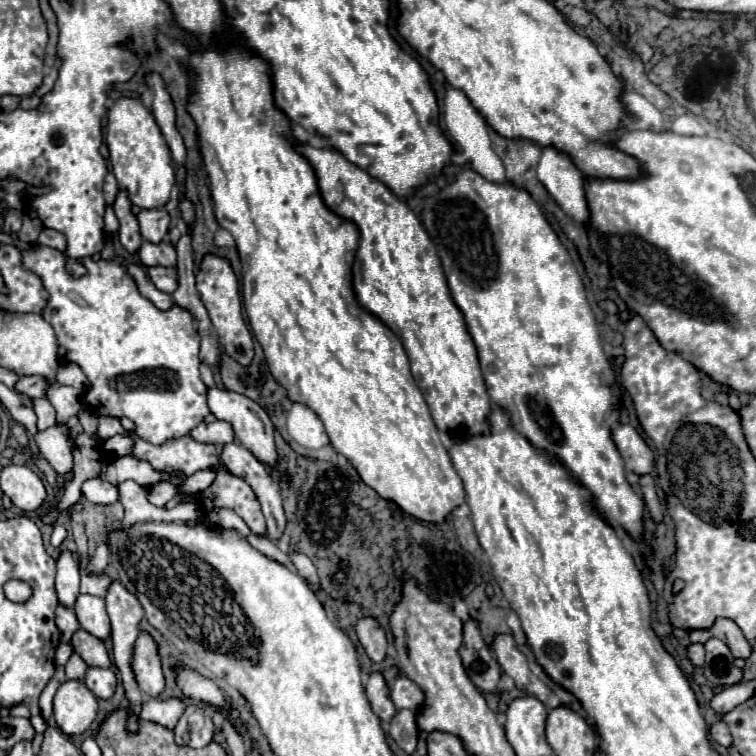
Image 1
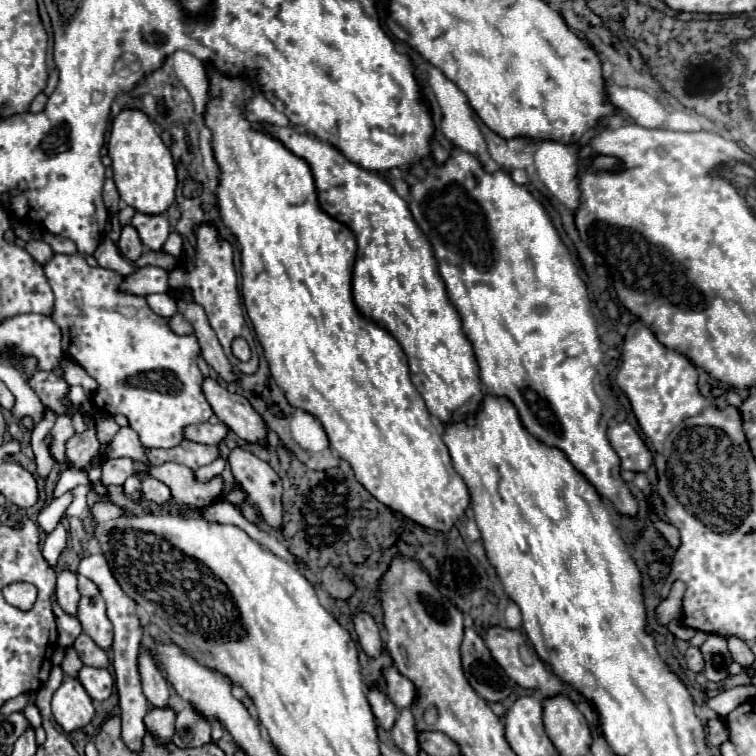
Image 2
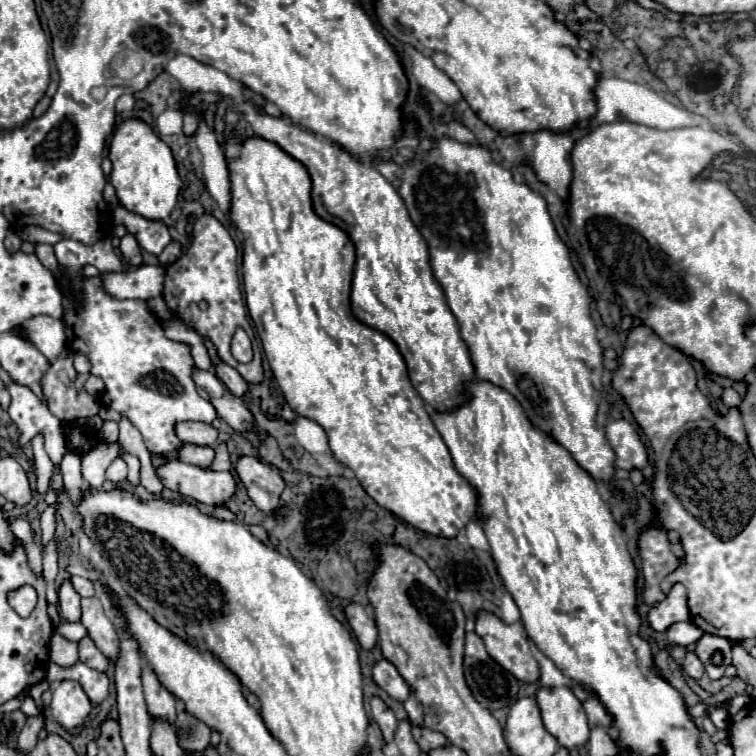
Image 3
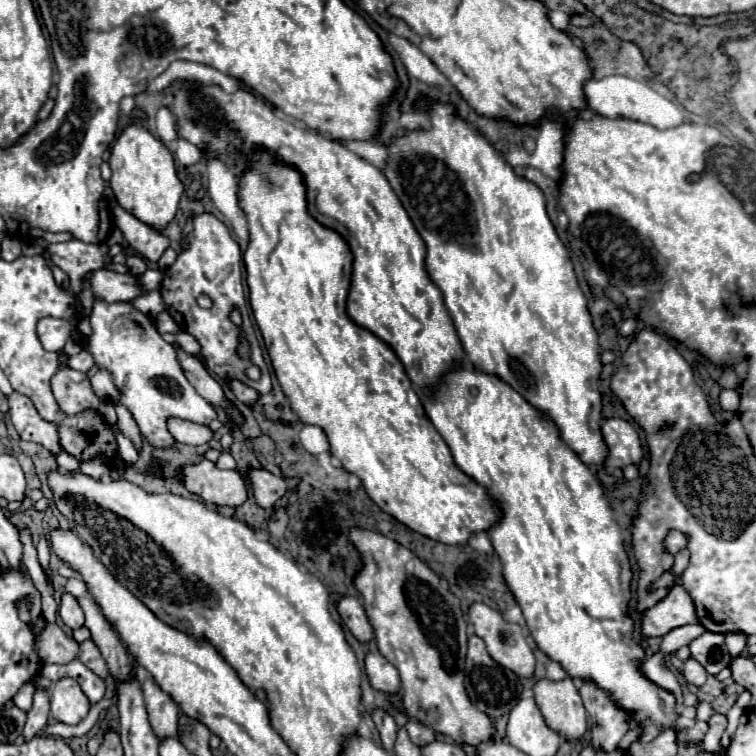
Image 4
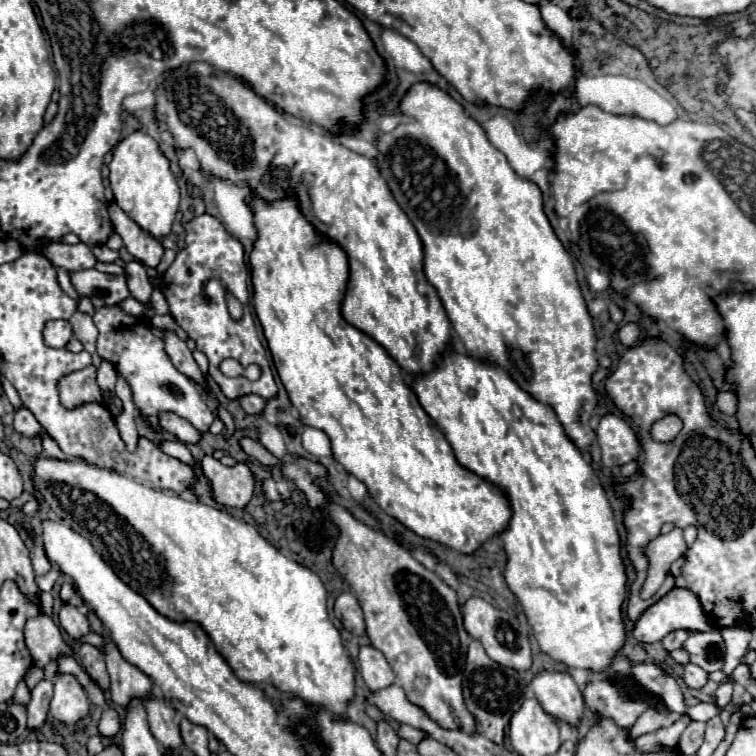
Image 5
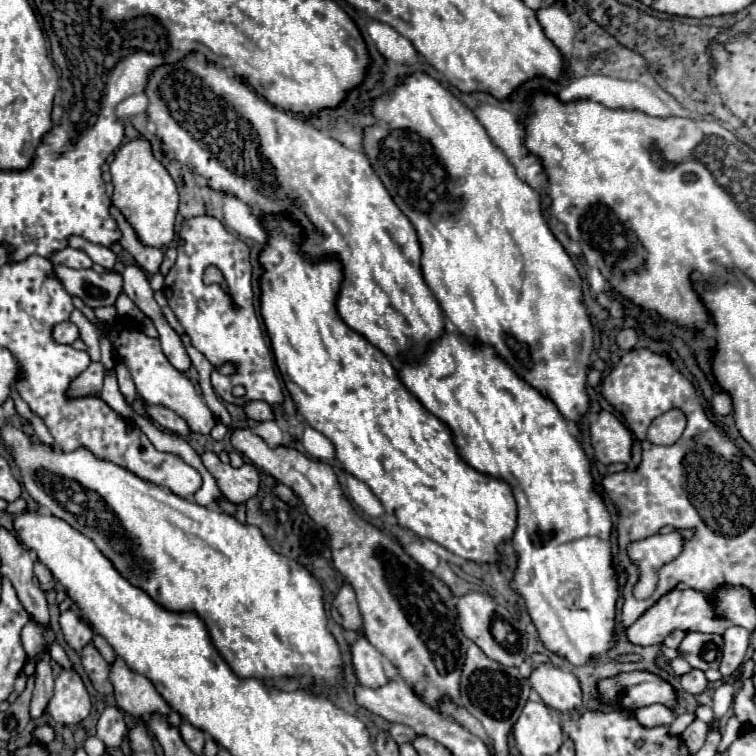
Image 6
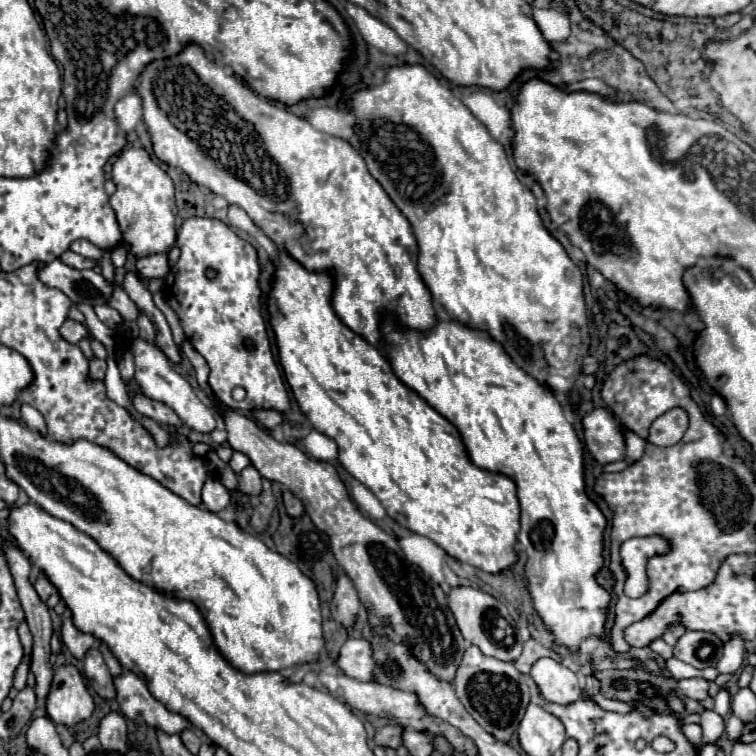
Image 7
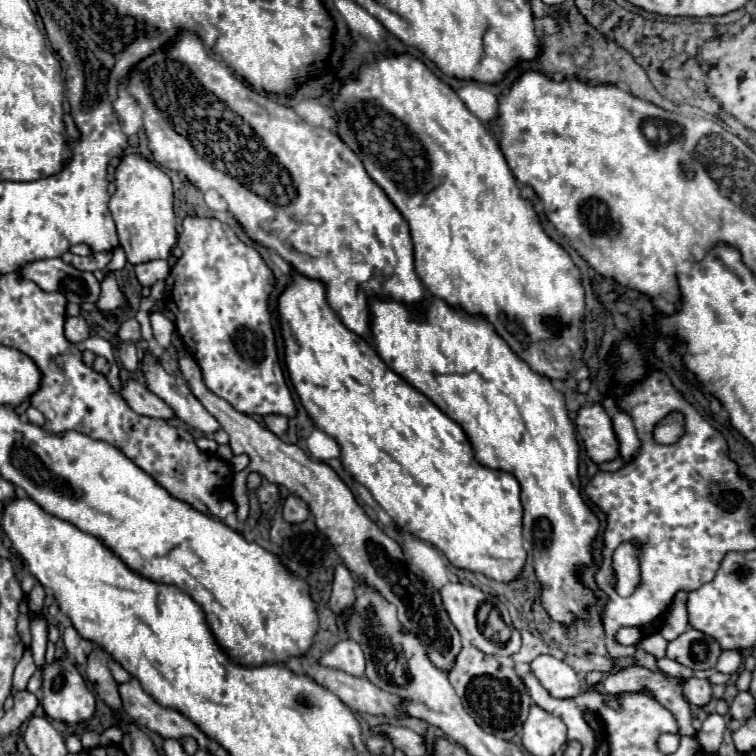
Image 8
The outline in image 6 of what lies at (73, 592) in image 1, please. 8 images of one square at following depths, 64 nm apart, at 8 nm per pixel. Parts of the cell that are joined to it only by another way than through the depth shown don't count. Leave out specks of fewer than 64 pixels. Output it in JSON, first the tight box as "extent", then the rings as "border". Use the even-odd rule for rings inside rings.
{"extent":[60,610,92,652],"border":[[[68,610],[60,616],[60,626],[62,626],[62,632],[64,632],[64,638],[68,642],[68,646],[76,652],[80,652],[86,644],[92,642],[92,628],[84,622],[78,620],[78,614],[74,610]]]}

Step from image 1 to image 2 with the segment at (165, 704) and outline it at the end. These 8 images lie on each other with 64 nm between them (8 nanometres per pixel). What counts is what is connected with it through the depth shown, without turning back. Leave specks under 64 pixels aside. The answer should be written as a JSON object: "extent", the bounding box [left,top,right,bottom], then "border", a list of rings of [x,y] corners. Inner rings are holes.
{"extent":[144,708,174,746],"border":[[[152,708],[148,712],[148,716],[144,718],[146,722],[146,728],[148,732],[152,734],[154,742],[158,746],[164,746],[164,744],[170,744],[172,742],[172,736],[174,736],[174,710],[172,708]]]}

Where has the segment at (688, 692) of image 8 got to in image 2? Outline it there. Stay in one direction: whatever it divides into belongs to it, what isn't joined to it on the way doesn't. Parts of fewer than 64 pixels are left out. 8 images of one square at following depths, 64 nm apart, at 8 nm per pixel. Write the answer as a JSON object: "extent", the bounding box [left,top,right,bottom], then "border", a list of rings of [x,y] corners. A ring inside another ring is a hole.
{"extent":[684,648,704,674],"border":[[[688,648],[688,652],[684,654],[684,658],[686,658],[686,666],[688,666],[692,672],[696,672],[696,674],[702,672],[702,668],[704,668],[704,660],[702,660],[698,648]]]}

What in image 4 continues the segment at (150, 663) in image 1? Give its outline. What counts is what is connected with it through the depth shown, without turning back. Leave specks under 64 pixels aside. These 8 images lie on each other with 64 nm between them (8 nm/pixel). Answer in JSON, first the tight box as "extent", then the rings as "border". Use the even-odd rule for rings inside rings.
{"extent":[142,678,178,740],"border":[[[152,678],[144,680],[142,692],[154,734],[160,740],[178,738],[178,706],[174,704],[174,700],[166,692],[162,692]]]}

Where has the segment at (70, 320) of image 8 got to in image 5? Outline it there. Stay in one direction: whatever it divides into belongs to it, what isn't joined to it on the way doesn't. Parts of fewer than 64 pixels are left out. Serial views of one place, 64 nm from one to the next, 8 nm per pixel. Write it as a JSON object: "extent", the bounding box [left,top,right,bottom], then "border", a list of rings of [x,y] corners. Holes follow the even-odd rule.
{"extent":[44,320,74,348],"border":[[[66,320],[48,322],[48,328],[44,328],[44,340],[52,348],[64,348],[72,336],[74,336],[72,326]]]}

